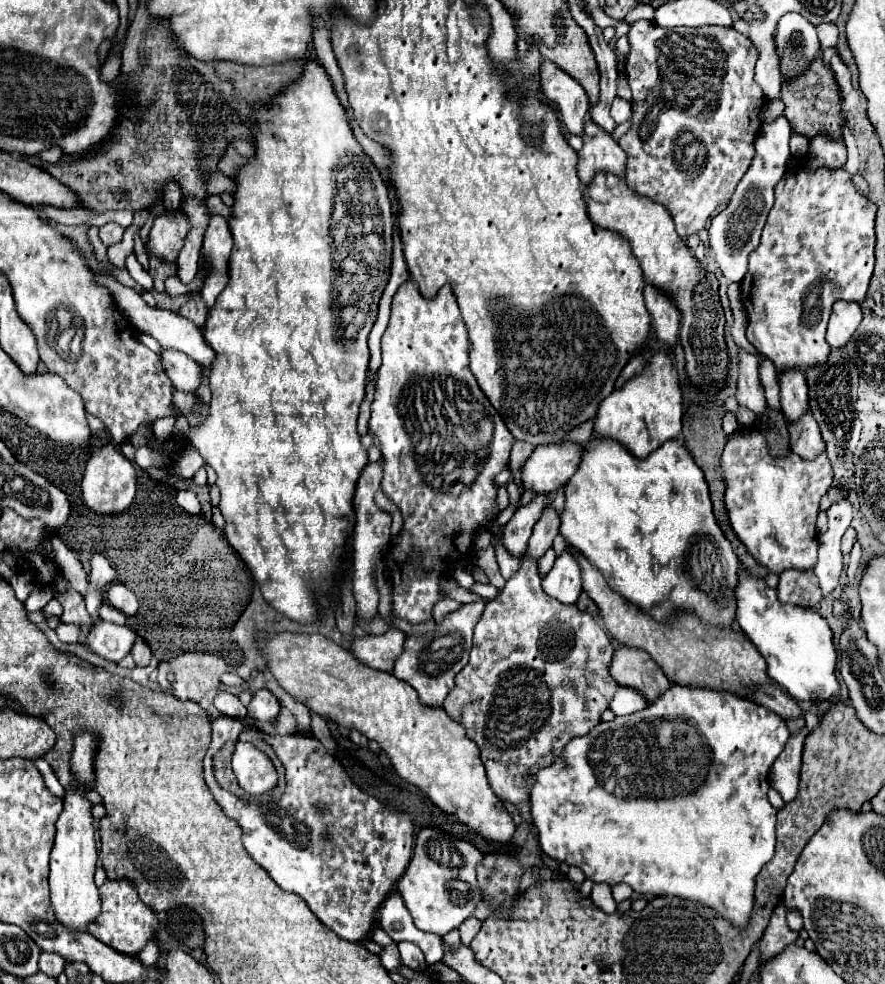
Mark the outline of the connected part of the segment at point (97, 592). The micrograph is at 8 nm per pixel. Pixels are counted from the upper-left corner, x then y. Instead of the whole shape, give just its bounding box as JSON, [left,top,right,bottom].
[85,553,115,625]

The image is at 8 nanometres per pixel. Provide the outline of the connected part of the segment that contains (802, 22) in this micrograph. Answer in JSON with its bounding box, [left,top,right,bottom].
[773,13,821,83]

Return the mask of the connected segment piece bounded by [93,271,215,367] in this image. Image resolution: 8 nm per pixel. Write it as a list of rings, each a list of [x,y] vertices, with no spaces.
[[[95,271],[95,273],[93,273],[93,281],[95,281],[99,287],[105,287],[105,289],[111,293],[111,297],[113,297],[117,309],[123,313],[123,317],[125,317],[139,333],[151,335],[163,349],[181,351],[181,353],[189,355],[191,359],[195,359],[199,365],[211,367],[211,363],[215,361],[215,353],[213,353],[213,349],[207,345],[207,341],[205,341],[205,337],[203,337],[203,331],[201,331],[193,321],[185,319],[183,315],[179,315],[179,313],[175,313],[175,311],[167,311],[167,309],[159,309],[159,307],[149,307],[149,305],[143,301],[143,297],[141,297],[135,289],[121,285],[115,277],[111,277],[111,275],[103,273],[103,271]]]

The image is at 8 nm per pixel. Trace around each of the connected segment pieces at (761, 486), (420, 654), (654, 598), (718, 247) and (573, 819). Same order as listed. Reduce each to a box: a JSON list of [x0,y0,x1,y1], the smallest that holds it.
[[721,429,833,575],[393,601,485,707],[559,439,741,627],[709,115,791,281],[531,685,789,929]]

